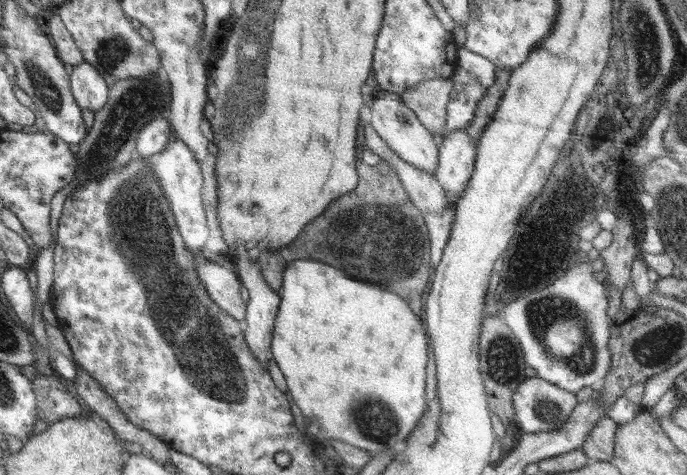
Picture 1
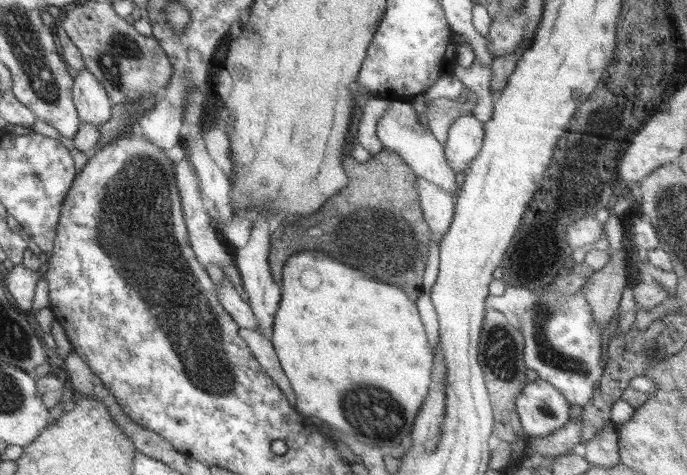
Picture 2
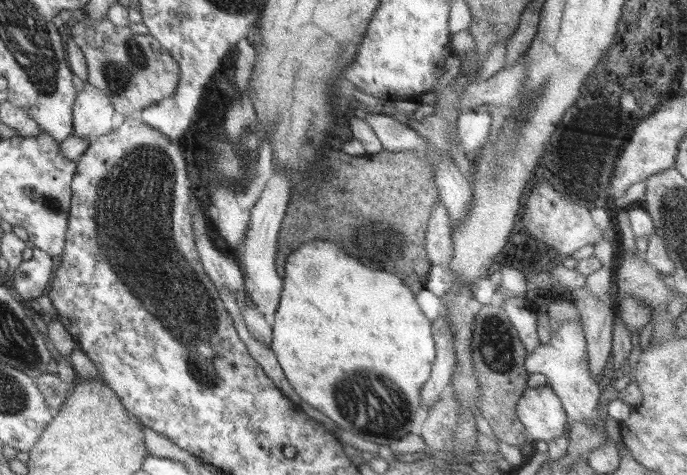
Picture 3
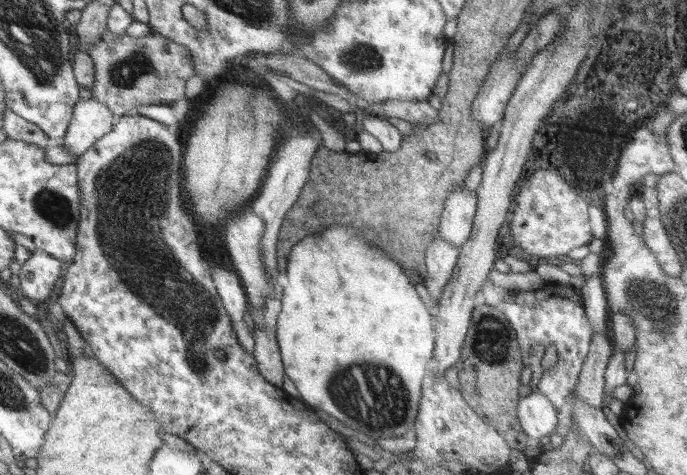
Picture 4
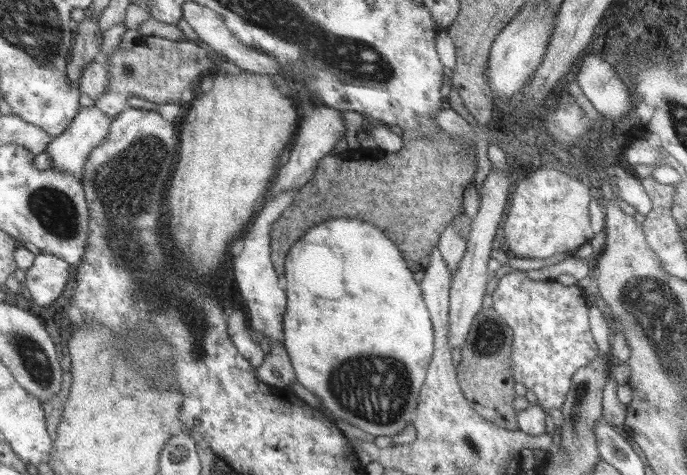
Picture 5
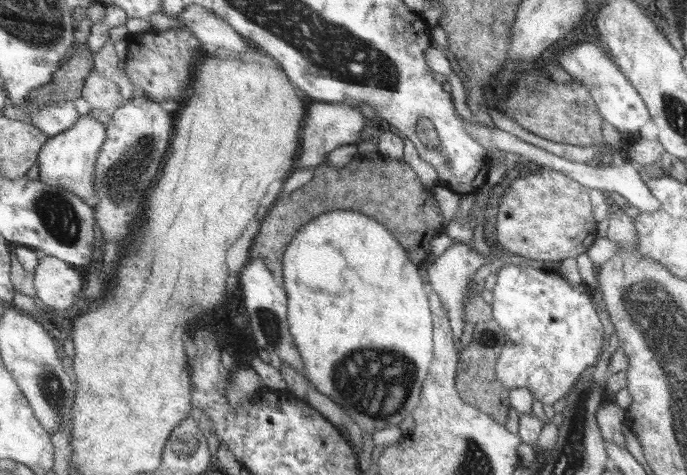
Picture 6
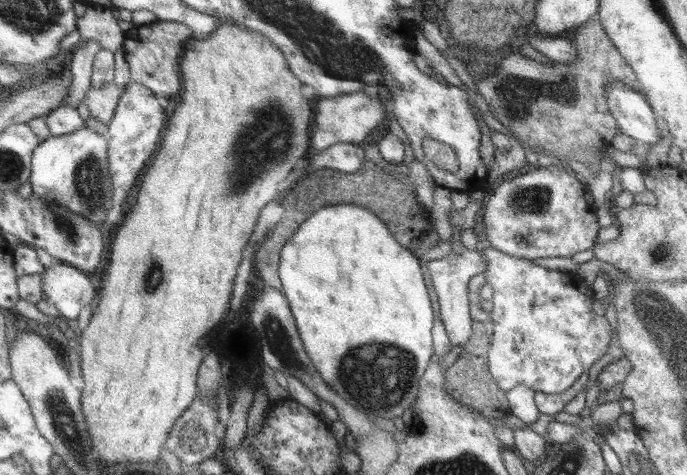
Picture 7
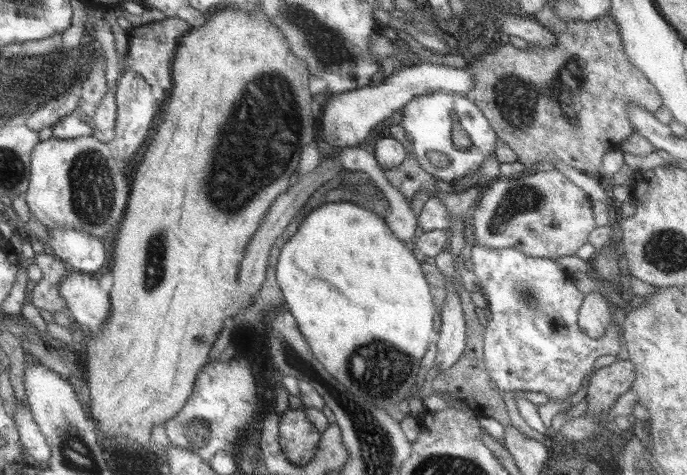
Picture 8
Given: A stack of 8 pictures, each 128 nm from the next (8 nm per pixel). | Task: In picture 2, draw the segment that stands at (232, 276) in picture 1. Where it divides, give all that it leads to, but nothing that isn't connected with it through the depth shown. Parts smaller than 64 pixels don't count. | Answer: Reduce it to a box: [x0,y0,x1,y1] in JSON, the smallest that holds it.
[218,276,259,330]

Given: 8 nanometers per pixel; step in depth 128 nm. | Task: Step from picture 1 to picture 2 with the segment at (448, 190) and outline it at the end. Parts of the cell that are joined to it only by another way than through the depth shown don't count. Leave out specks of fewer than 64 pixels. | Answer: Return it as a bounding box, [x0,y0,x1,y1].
[445,114,485,177]

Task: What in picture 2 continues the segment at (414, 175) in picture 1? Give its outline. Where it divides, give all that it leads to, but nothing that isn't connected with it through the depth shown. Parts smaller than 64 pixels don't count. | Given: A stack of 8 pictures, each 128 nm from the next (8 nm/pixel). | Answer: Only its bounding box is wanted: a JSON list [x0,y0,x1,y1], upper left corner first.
[358,96,457,241]

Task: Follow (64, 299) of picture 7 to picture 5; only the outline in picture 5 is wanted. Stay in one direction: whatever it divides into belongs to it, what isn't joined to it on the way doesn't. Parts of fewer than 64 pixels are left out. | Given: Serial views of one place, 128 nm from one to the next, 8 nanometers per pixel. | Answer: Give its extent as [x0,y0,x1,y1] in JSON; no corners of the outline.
[24,254,70,306]

